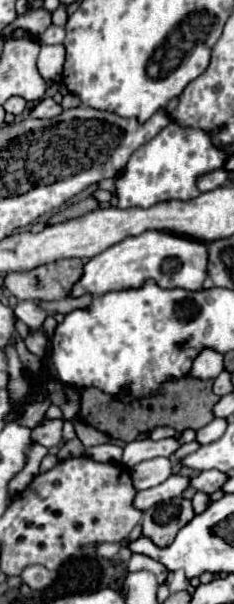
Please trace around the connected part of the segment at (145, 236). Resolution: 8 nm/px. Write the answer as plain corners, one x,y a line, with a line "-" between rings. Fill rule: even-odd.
145,231
137,237
125,237
123,241
111,245
103,253
91,257
81,279
71,287
71,297
81,297
85,293
101,295
123,287
141,287
145,279
153,279
163,289
201,289
207,279
209,251
203,241
173,235
165,231

